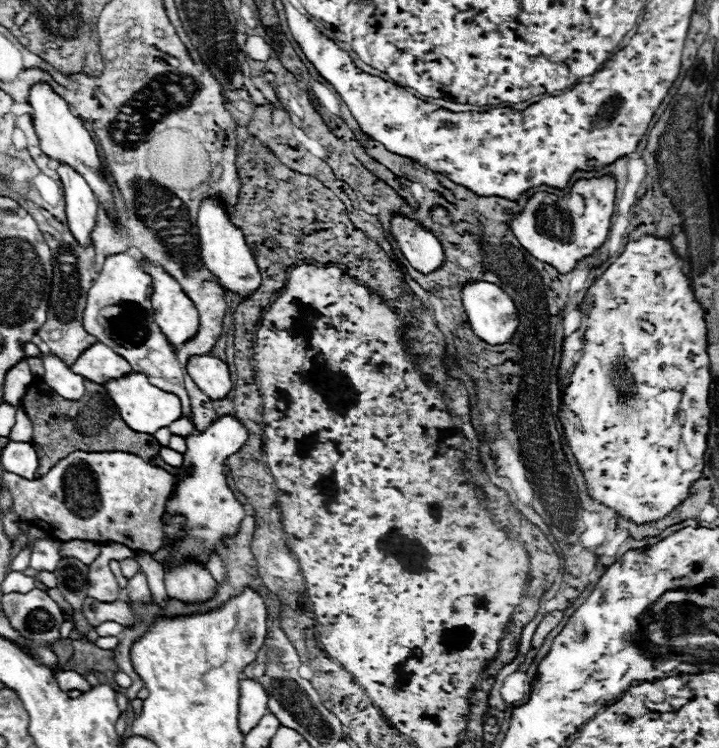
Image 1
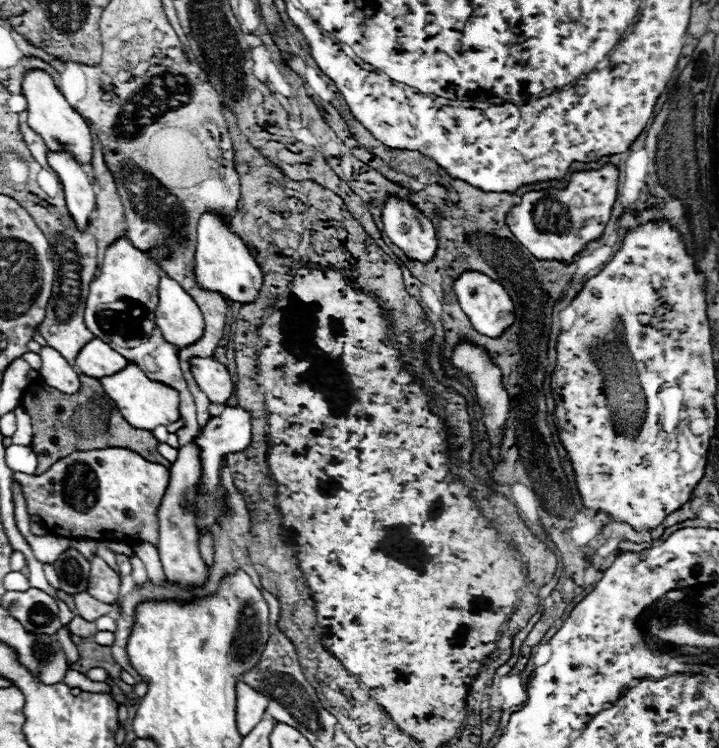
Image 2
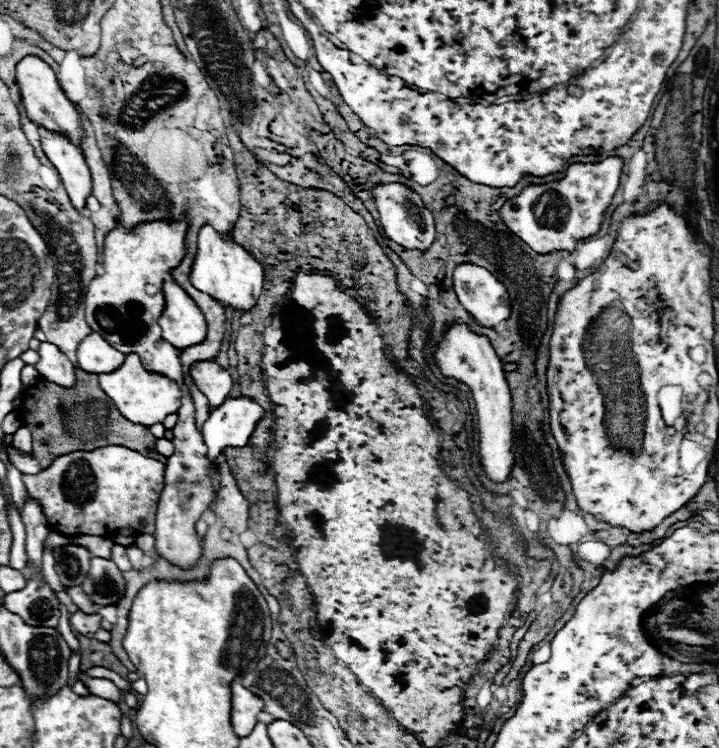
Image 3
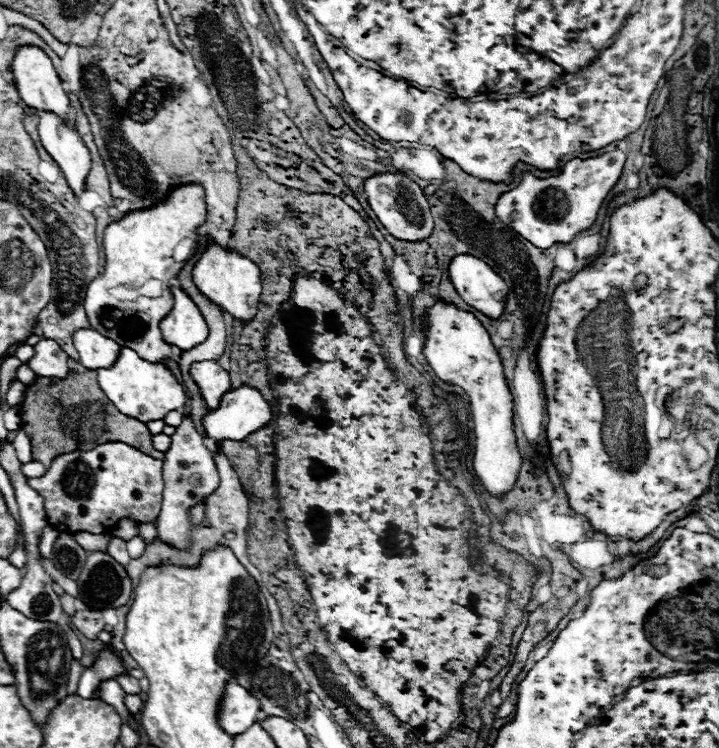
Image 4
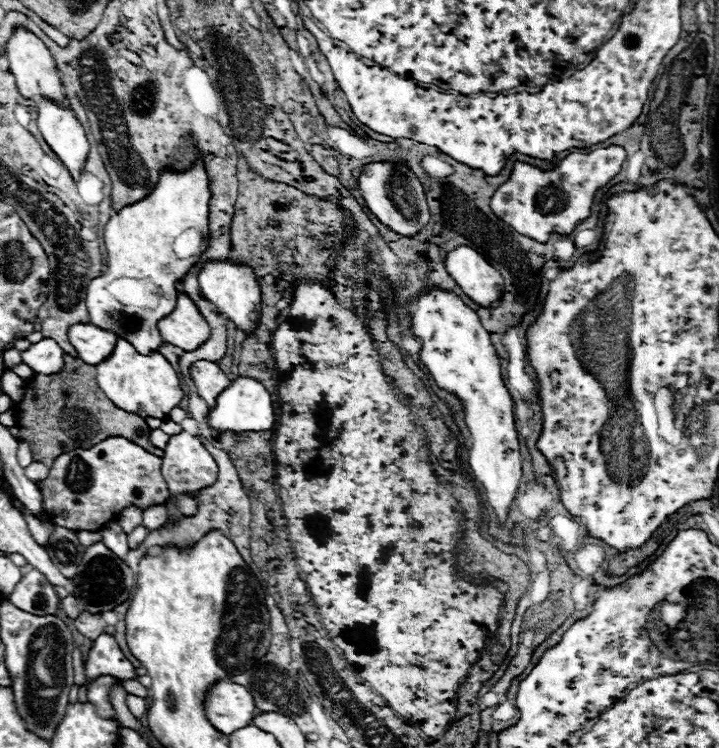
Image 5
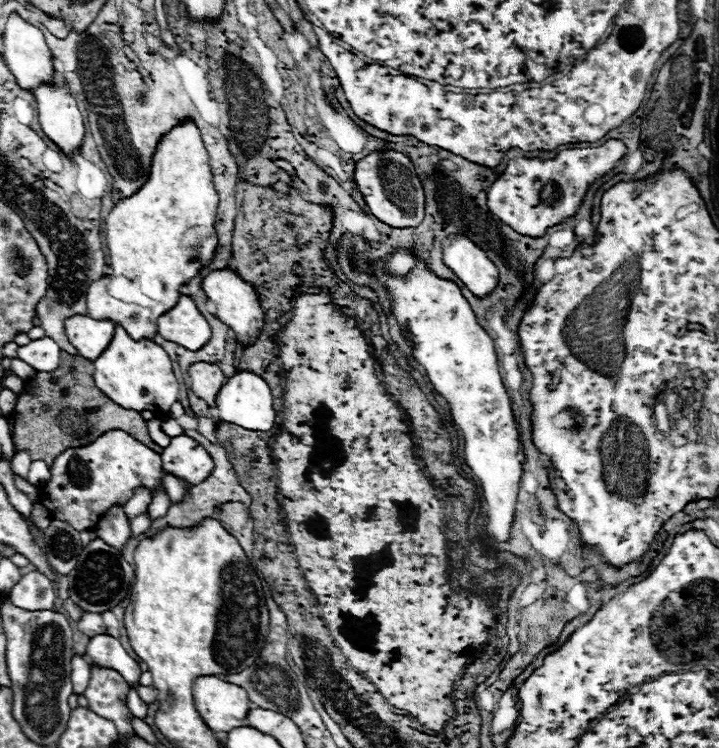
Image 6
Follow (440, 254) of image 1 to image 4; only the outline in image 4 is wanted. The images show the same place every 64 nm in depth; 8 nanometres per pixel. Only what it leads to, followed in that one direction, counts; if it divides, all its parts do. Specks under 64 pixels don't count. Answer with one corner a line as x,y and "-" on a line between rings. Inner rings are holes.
380,174
372,176
364,184
364,196
370,202
370,208
376,212
382,226
396,238
406,242
422,242
428,240
434,230
434,220
430,214
428,200
420,186
412,182
404,174

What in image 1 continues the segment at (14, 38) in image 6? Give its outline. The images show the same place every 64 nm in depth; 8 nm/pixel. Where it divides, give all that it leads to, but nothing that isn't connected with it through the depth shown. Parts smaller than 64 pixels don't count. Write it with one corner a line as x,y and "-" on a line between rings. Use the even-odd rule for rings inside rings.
38,84
32,88
30,92
30,104
32,104
32,112
34,112
34,128
36,134
40,138
40,148
42,152
50,158
56,160
60,164
68,164
74,172
78,172
86,184
92,188
96,202
110,214
114,214
114,198
112,198
112,186
108,184
106,176
102,174
102,160
98,156
98,148
90,136
90,132
86,130
84,122
80,118
76,118
70,110
68,104
50,90
48,84

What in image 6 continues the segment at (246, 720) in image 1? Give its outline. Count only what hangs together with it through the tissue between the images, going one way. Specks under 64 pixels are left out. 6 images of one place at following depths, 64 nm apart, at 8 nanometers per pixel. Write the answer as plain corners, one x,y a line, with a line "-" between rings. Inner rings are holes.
204,676
196,680
194,702
206,726
214,732
230,732
242,726
252,708
244,688
224,682
218,676

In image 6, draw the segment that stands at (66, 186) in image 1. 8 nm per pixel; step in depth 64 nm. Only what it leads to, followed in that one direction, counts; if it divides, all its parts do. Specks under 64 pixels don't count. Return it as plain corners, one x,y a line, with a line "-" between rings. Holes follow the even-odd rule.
40,86
38,90
34,90
34,98
38,102
38,120
42,132
68,158
80,152
86,126
74,98
68,94
68,88

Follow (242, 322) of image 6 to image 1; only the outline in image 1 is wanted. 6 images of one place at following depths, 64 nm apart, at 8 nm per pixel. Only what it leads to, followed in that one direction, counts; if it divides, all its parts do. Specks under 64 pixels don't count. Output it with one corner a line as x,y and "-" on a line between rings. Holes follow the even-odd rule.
204,198
198,210
198,234
200,234
200,248
202,260
210,268
210,272
218,278
224,290
236,292
242,298
250,296
260,286
260,270
250,248
244,242
244,234
238,226
234,226
226,214
226,208
216,198

